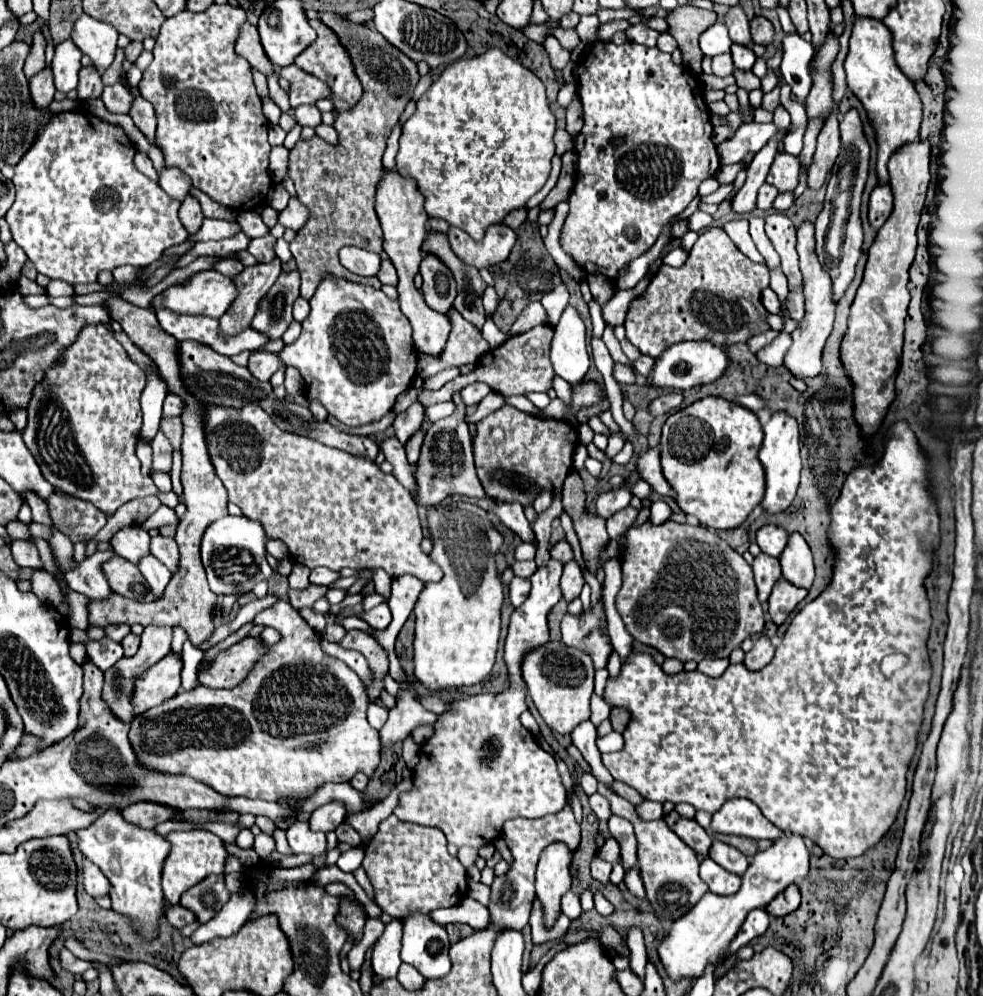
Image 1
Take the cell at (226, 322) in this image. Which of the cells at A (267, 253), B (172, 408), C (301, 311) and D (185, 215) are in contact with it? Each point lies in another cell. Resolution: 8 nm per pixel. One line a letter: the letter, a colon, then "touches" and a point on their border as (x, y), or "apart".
A: touches (266, 262)
B: apart
C: apart
D: apart

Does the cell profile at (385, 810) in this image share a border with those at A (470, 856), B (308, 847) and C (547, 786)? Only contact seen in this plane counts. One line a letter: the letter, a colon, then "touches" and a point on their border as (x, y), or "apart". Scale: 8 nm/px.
A: apart
B: apart
C: touches (396, 805)

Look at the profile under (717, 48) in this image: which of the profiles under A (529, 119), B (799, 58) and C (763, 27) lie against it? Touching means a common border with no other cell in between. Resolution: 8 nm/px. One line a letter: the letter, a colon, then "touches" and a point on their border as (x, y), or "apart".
A: apart
B: apart
C: apart

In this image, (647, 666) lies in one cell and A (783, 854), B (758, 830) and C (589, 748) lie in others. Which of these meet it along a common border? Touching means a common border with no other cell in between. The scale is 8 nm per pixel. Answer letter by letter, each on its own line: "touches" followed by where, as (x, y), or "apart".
A: touches (795, 834)
B: touches (756, 806)
C: touches (606, 767)

